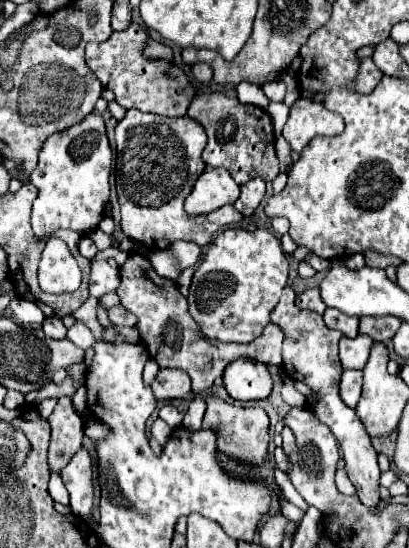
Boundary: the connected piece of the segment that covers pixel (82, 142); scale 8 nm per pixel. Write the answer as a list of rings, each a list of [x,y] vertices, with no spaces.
[[[90,113],[82,123],[46,139],[36,169],[30,173],[30,183],[40,191],[32,205],[32,229],[38,237],[56,229],[74,229],[90,233],[104,215],[104,205],[110,199],[110,161],[112,151],[106,137],[104,119]]]

